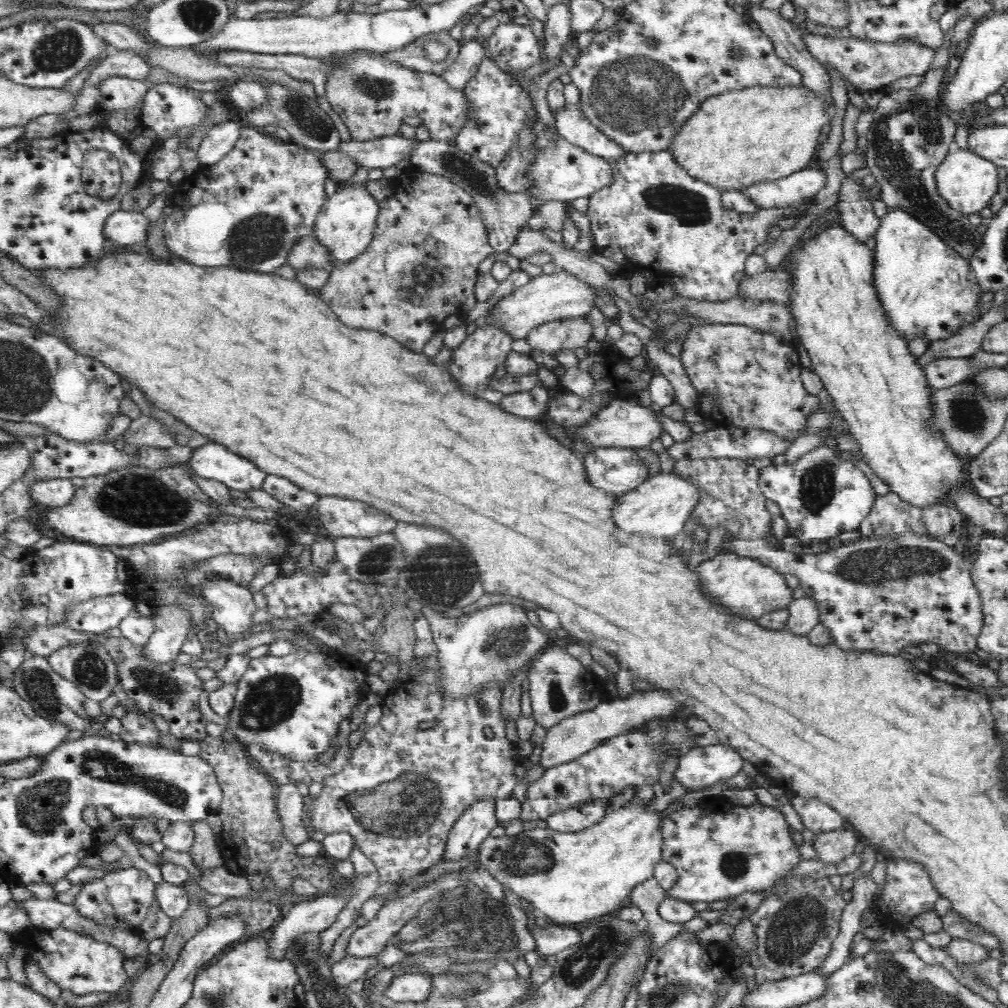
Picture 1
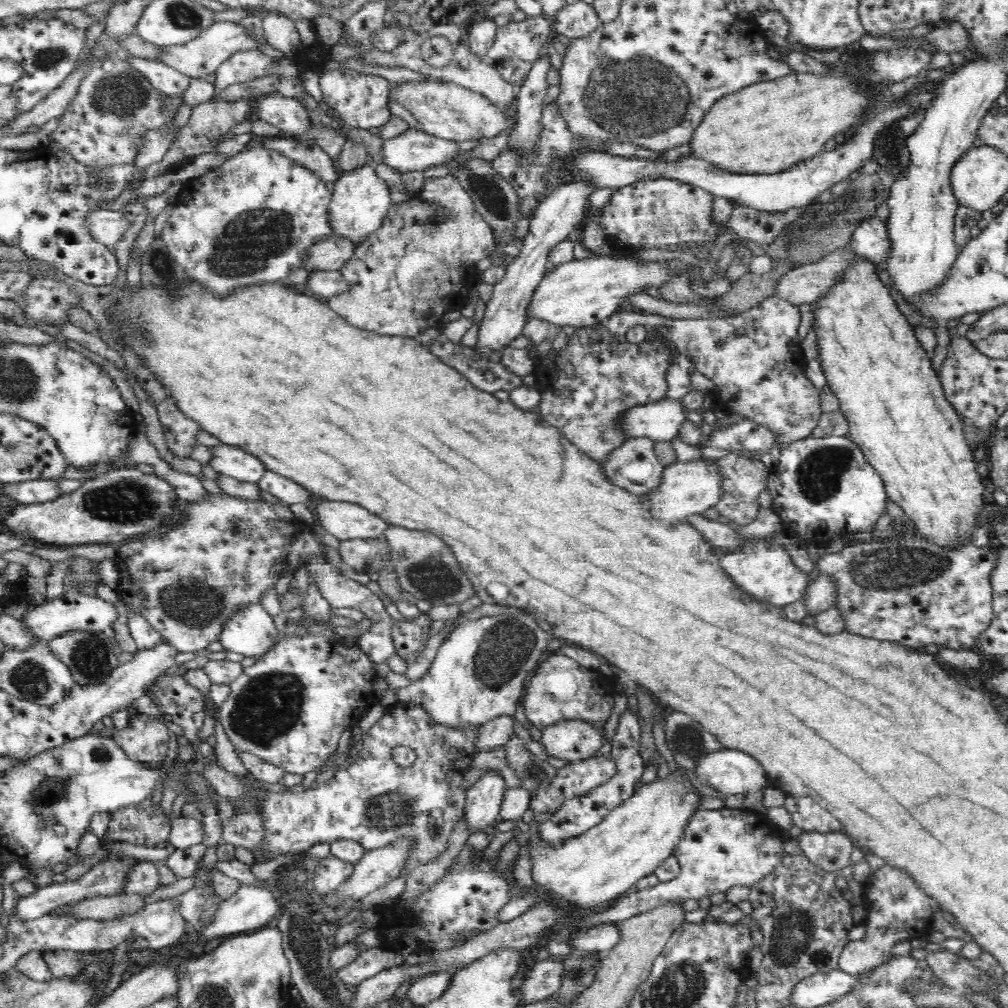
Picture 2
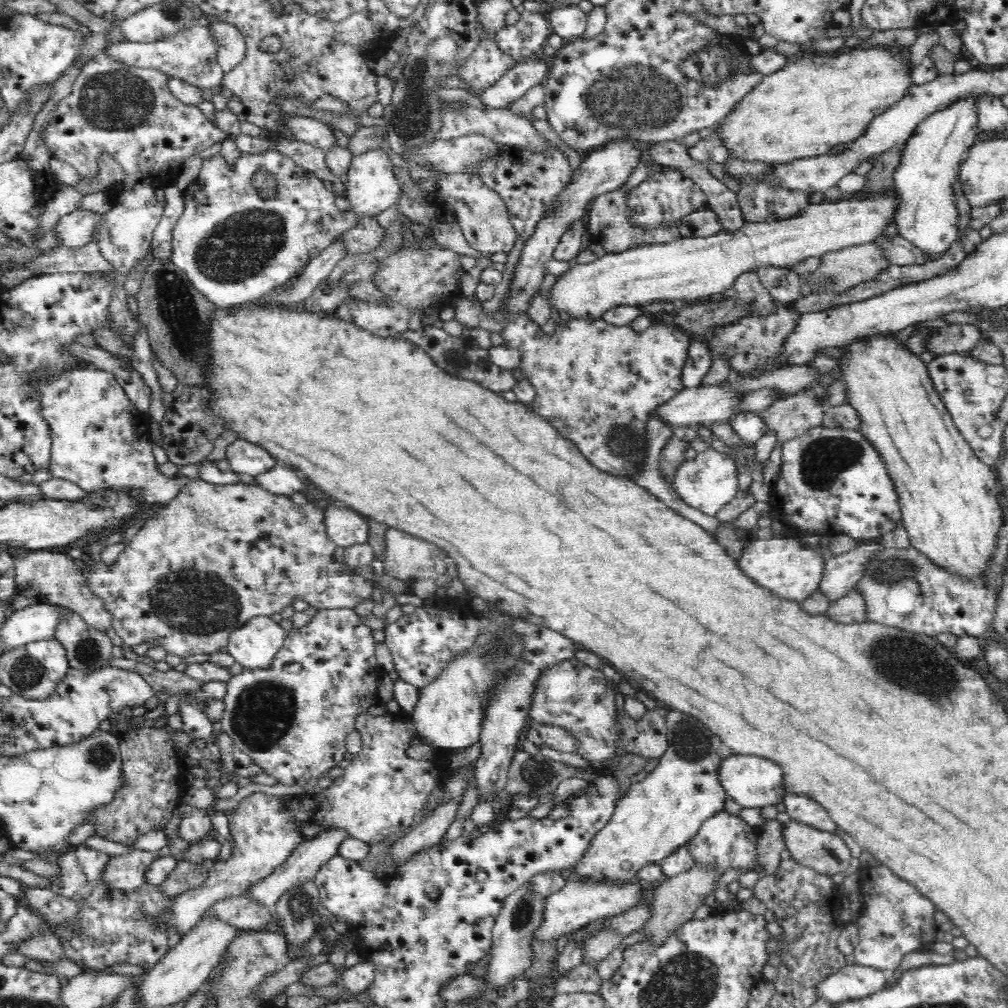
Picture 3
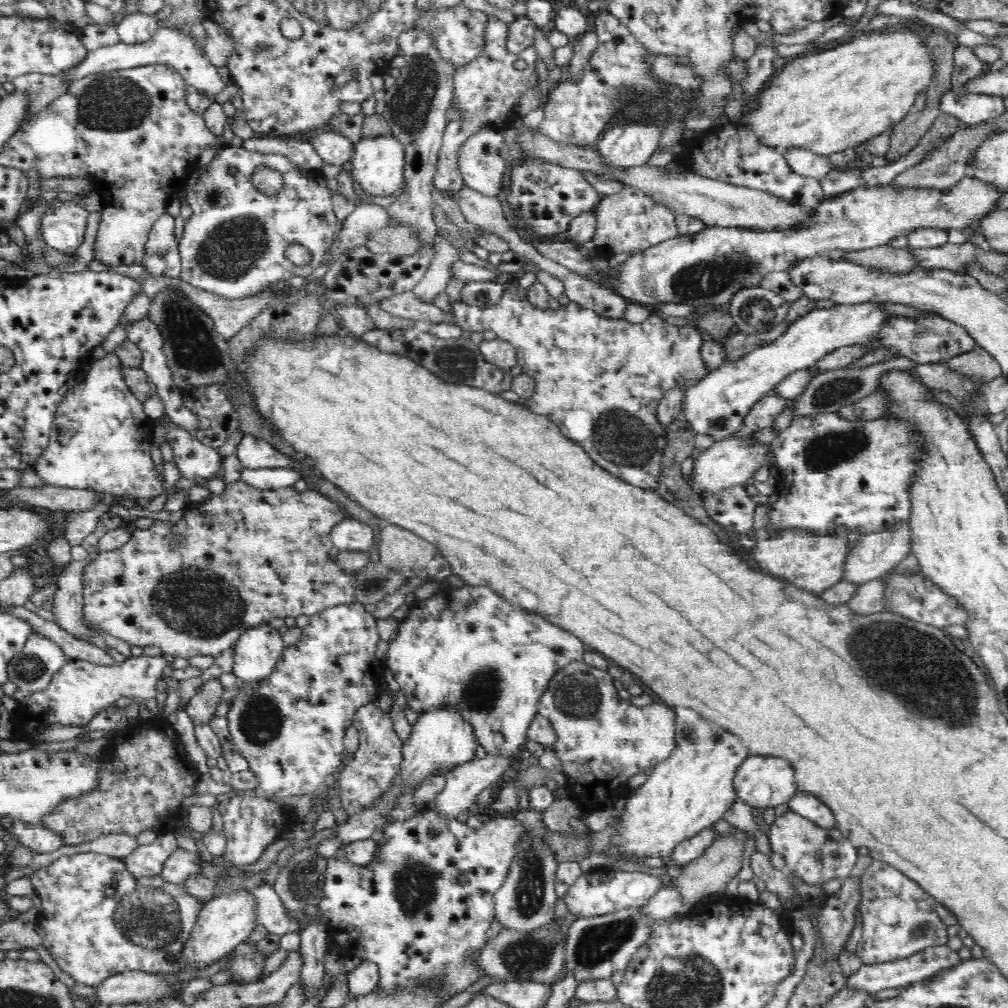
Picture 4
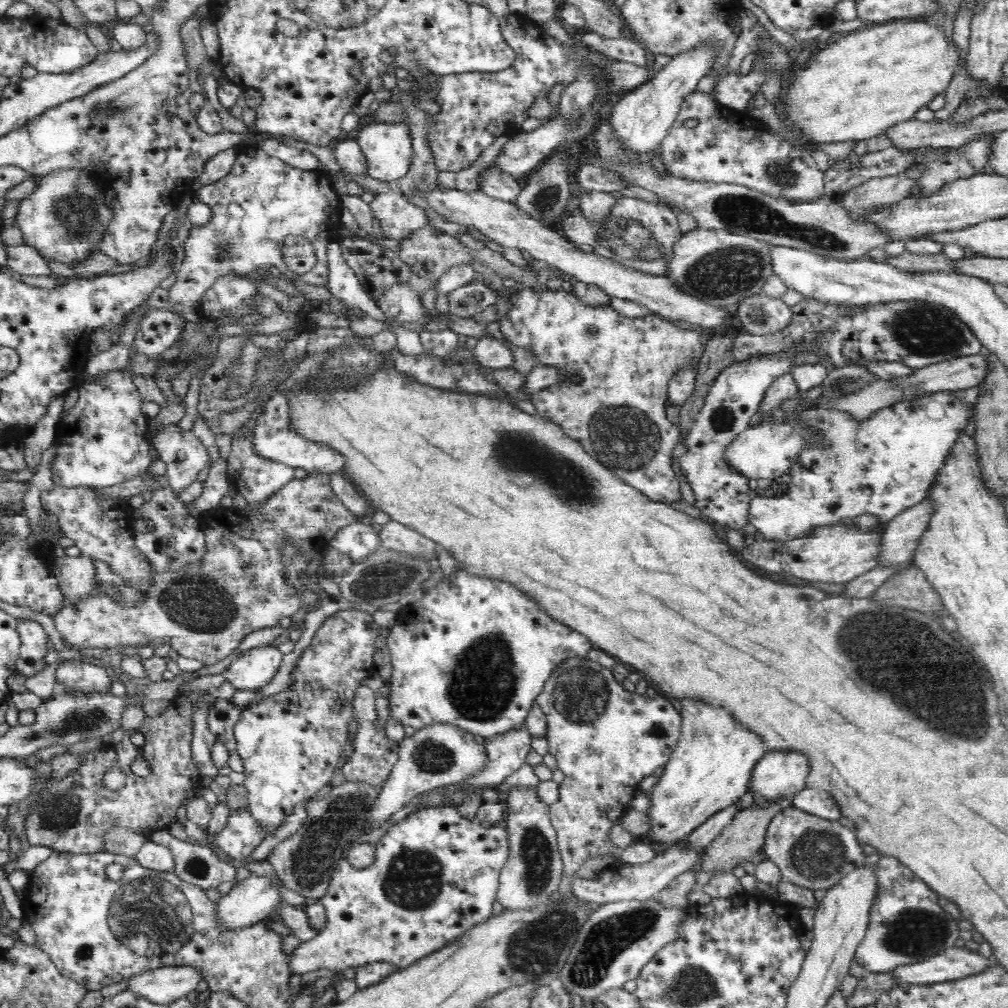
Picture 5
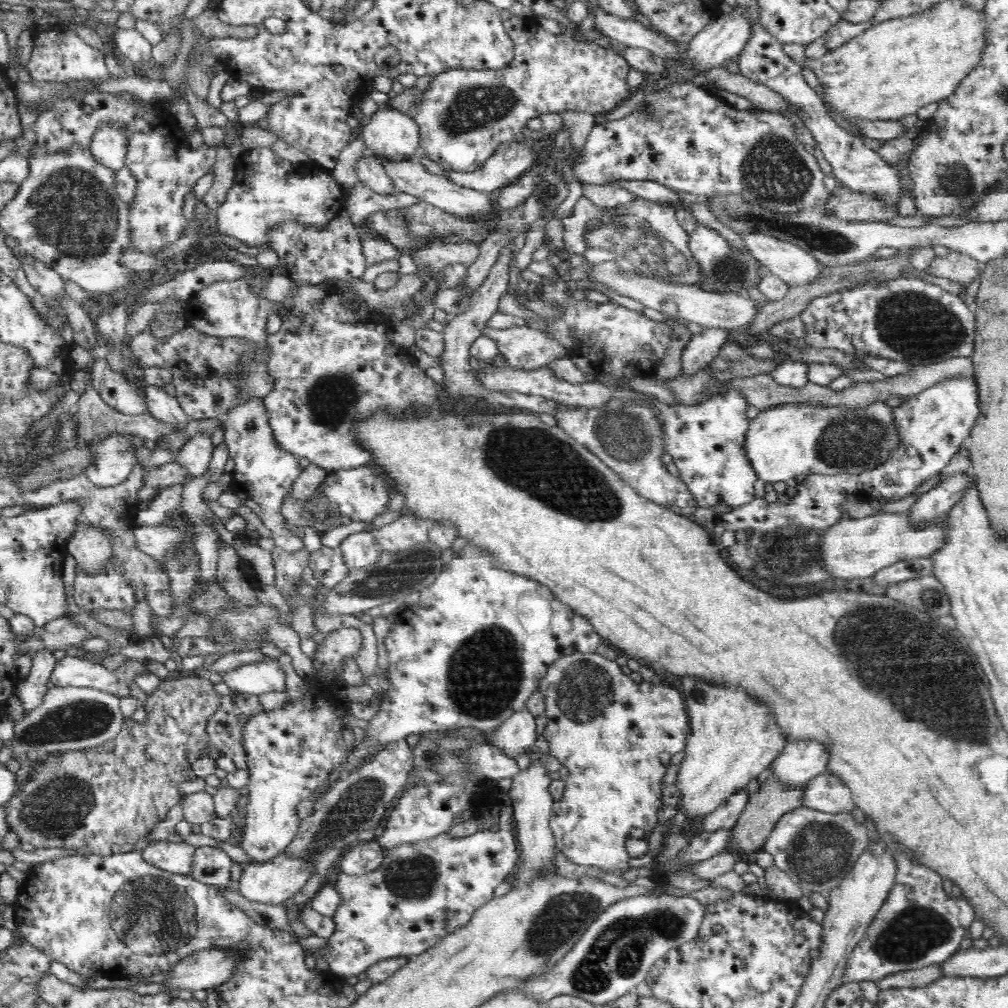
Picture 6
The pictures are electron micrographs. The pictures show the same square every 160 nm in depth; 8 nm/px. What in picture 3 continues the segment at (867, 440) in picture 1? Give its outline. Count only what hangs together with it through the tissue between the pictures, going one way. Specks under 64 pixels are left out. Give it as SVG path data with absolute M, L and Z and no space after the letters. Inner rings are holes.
M893 335L865 339L842 349L844 356L840 364L845 364L845 376L840 380L846 382L848 389L845 402L856 409L862 419L860 430L888 463L911 548L962 582L986 581L991 578L988 572L992 570L992 560L998 552L1000 532L1005 524L1004 510L998 500L998 494L1003 491L999 478L990 466L979 460L958 431L945 402L936 392L927 364Z

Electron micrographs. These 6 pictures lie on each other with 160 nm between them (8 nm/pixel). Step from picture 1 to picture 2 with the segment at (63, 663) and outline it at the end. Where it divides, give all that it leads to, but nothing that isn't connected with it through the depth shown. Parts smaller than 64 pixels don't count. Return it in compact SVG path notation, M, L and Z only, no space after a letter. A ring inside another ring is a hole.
M69 630L53 638L49 645L58 658L68 665L73 679L80 685L104 682L110 671L118 665L117 641L109 632Z

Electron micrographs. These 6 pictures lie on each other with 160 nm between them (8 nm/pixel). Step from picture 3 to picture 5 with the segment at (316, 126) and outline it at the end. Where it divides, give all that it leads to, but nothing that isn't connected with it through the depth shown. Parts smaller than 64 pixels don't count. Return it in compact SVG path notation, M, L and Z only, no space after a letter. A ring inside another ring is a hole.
M343 137L332 147L332 152L343 172L352 176L370 176L370 163L356 140Z

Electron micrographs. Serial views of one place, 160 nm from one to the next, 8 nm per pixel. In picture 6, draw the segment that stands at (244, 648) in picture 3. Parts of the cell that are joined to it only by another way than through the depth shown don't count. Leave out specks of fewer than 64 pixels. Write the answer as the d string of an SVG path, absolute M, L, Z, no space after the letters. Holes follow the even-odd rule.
M275 660L244 664L223 673L222 677L223 685L229 686L231 690L251 695L282 692L286 688L284 669Z

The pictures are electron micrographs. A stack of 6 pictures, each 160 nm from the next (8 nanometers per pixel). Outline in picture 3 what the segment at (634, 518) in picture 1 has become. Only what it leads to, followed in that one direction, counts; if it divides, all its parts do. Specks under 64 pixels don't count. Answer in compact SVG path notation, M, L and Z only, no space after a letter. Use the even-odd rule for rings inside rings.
M708 448L700 452L692 460L684 461L680 470L676 472L673 489L679 494L679 497L686 503L707 514L716 516L724 504L734 500L738 492L738 462L732 454L718 452L714 448Z

